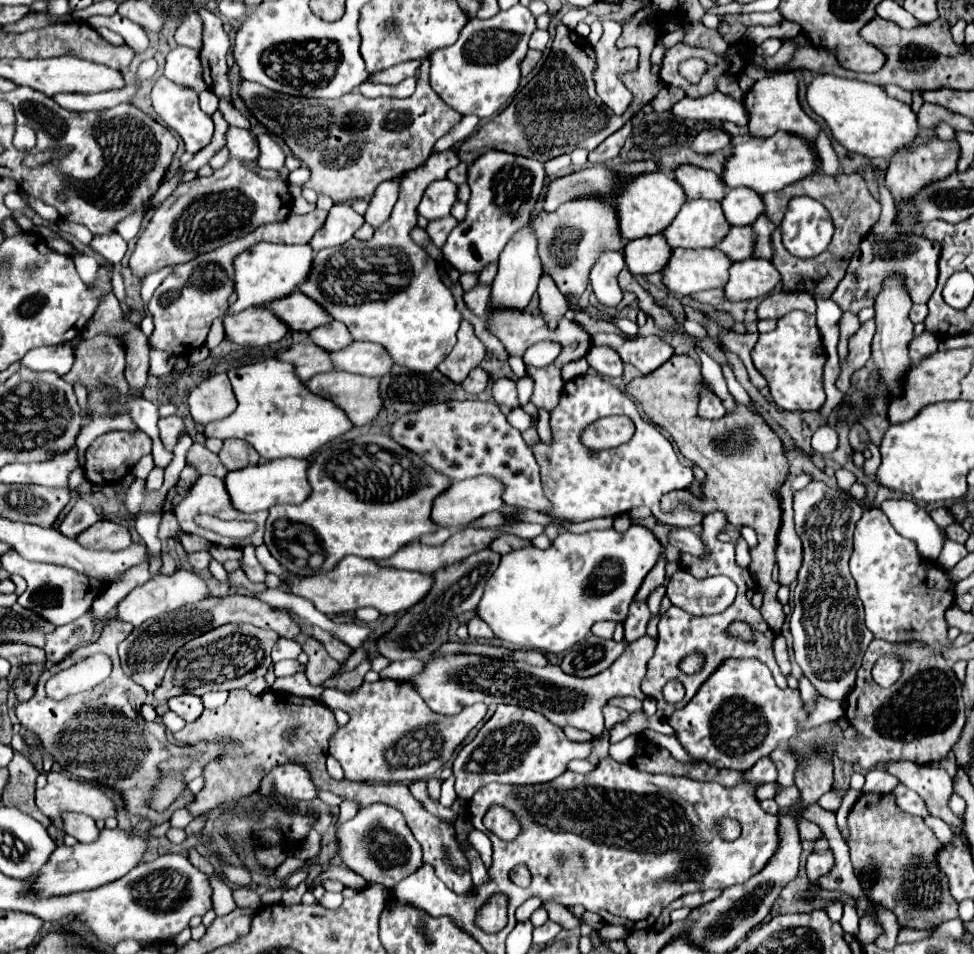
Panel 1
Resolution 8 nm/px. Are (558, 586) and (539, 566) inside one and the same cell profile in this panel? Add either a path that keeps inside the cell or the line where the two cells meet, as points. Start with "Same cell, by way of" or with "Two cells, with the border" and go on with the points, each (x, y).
Same cell, by way of (551, 575)

